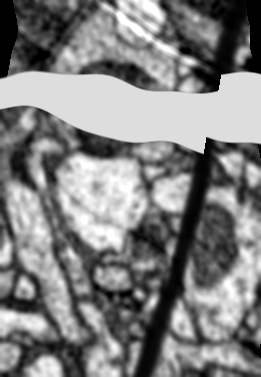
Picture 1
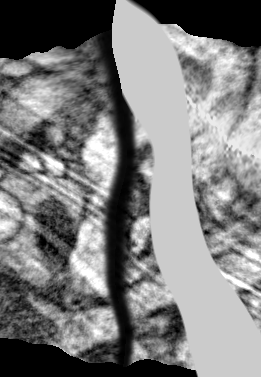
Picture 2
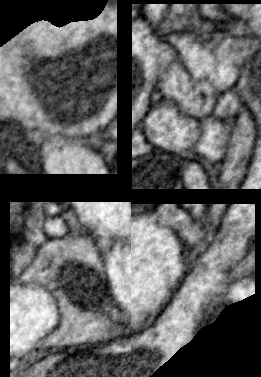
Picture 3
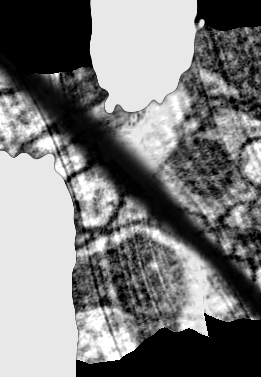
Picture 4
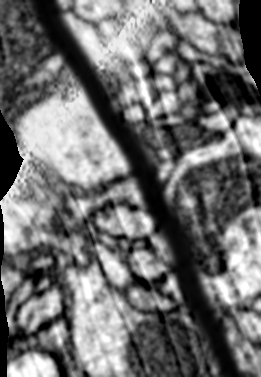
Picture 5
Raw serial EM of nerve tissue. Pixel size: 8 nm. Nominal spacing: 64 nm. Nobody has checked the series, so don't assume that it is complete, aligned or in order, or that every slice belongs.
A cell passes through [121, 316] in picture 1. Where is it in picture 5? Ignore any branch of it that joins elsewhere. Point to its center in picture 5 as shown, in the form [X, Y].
[144, 261]

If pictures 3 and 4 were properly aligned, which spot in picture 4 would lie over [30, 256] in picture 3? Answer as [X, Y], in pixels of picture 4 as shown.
[235, 211]

